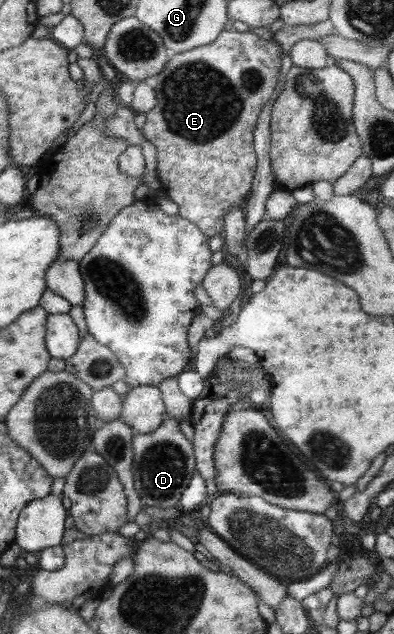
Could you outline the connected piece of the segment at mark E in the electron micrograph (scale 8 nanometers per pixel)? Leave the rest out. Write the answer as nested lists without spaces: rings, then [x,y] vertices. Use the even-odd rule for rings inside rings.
[[[236,29],[223,30],[217,39],[209,45],[201,45],[189,51],[175,54],[158,75],[151,76],[145,82],[154,89],[157,103],[153,109],[146,112],[146,123],[142,134],[155,145],[157,161],[157,177],[167,198],[179,206],[179,216],[191,221],[208,239],[223,234],[223,219],[229,208],[235,205],[244,206],[246,197],[250,194],[252,181],[256,172],[257,158],[254,150],[254,131],[261,109],[275,91],[279,71],[281,69],[281,46],[275,41],[268,41],[257,33],[257,30],[241,32]]]

